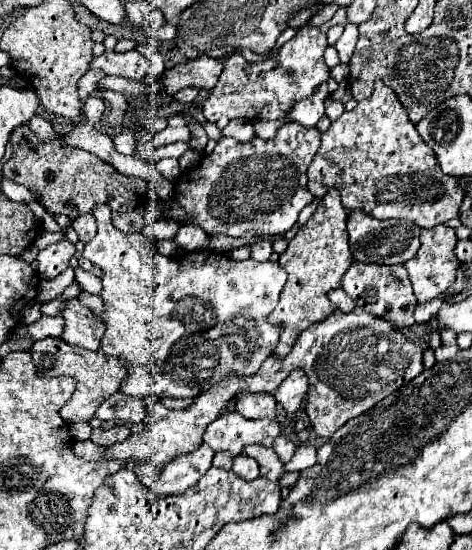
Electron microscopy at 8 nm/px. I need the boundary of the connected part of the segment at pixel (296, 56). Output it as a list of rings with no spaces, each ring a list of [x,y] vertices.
[[[305,25],[277,51],[277,55],[261,63],[249,63],[243,55],[231,55],[223,65],[217,85],[211,89],[211,95],[203,105],[205,119],[219,121],[221,115],[249,121],[283,119],[287,109],[291,109],[297,101],[311,97],[317,85],[327,83],[329,67],[323,61],[325,47],[325,33],[321,33],[319,27]]]

